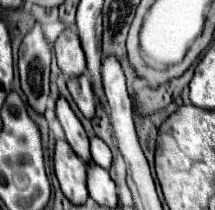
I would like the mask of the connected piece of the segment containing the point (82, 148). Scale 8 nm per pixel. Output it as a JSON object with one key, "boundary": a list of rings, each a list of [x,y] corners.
{"boundary":[[[63,97],[57,101],[57,119],[59,119],[61,125],[63,125],[65,139],[67,139],[67,143],[71,145],[71,149],[77,153],[77,157],[79,157],[83,163],[91,165],[93,161],[91,161],[91,153],[89,153],[89,139],[87,139],[81,123],[79,123],[79,119],[75,117],[75,113],[71,111],[69,103],[67,103]]]}

